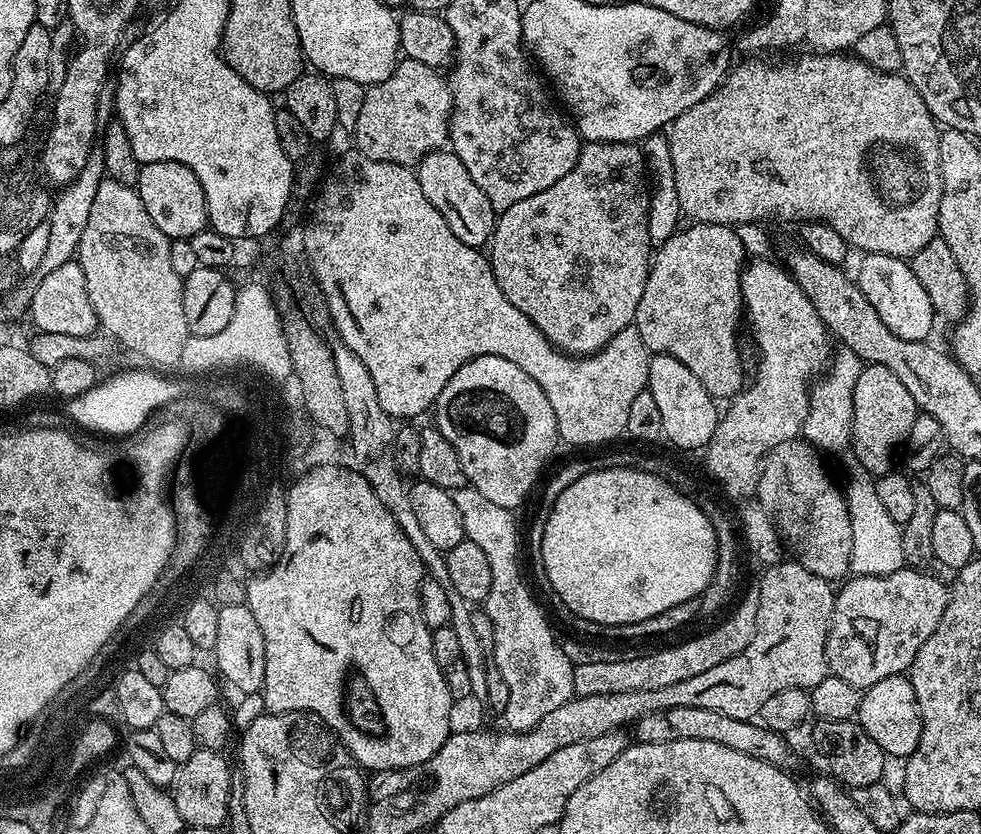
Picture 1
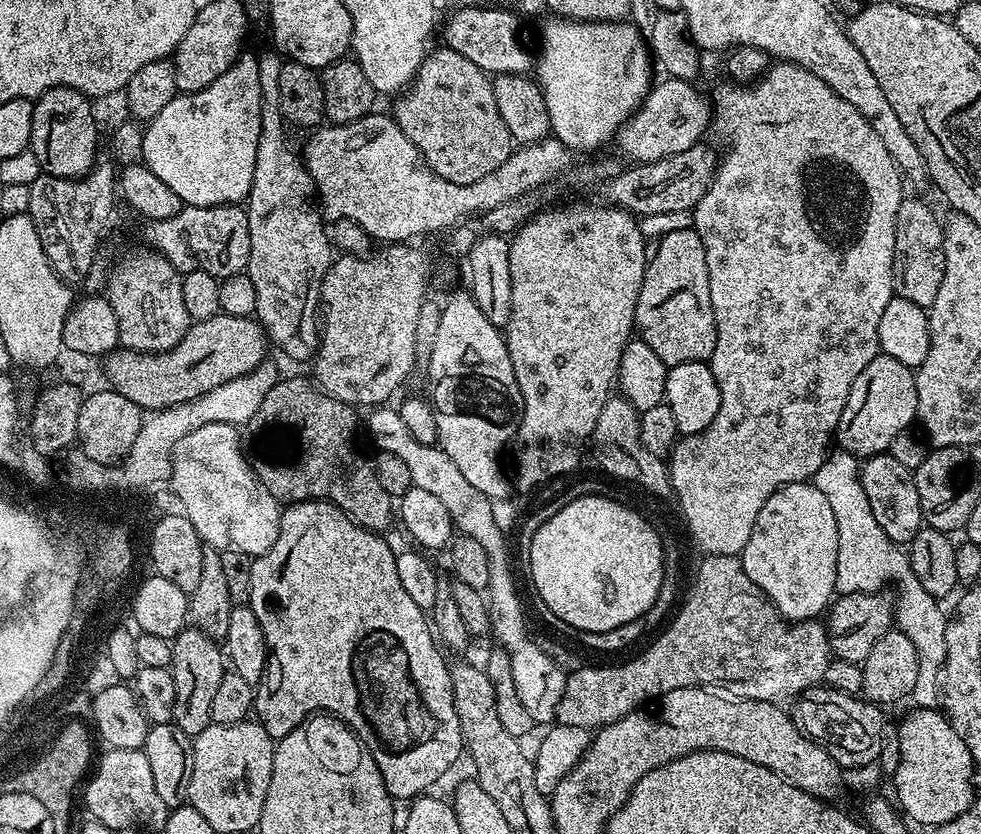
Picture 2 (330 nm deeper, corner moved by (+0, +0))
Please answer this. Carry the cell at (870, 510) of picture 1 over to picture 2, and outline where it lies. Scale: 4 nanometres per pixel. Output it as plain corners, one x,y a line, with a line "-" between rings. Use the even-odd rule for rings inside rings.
843,450
829,451
824,457
822,466
818,466
814,477
814,483
834,509
834,522
838,522
838,566
836,567
836,590
837,593
849,596
855,592
875,592
884,590
887,584
900,584
900,593
894,596
894,624
899,632
906,634
910,642
918,650
922,661
922,670
918,674
918,682
914,682
914,690
910,697
911,703
918,708
936,708
942,700
942,673
944,670
944,647
946,646
946,630
948,629
949,617
944,616
940,609
941,601
935,596
926,594
922,590
922,582
912,573
912,563
908,560
905,549
886,538
882,526
878,526
874,513
870,511
870,502
866,499
866,490
862,490
860,481
861,461

